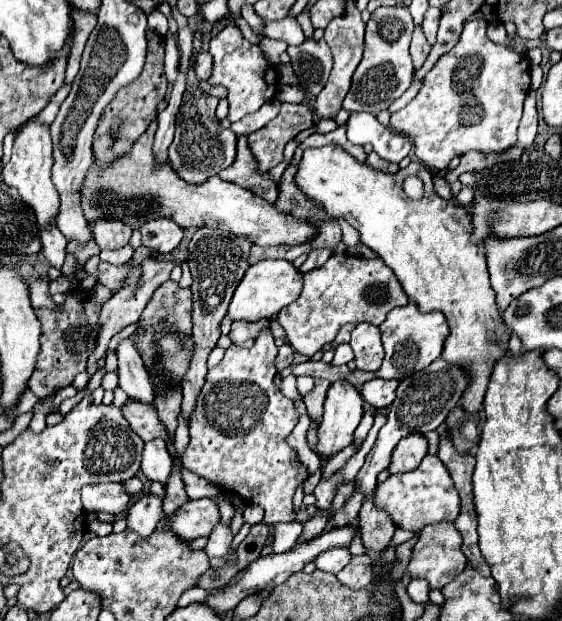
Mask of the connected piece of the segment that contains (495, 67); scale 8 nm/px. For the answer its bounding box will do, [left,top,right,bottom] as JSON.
[391,19,529,171]

